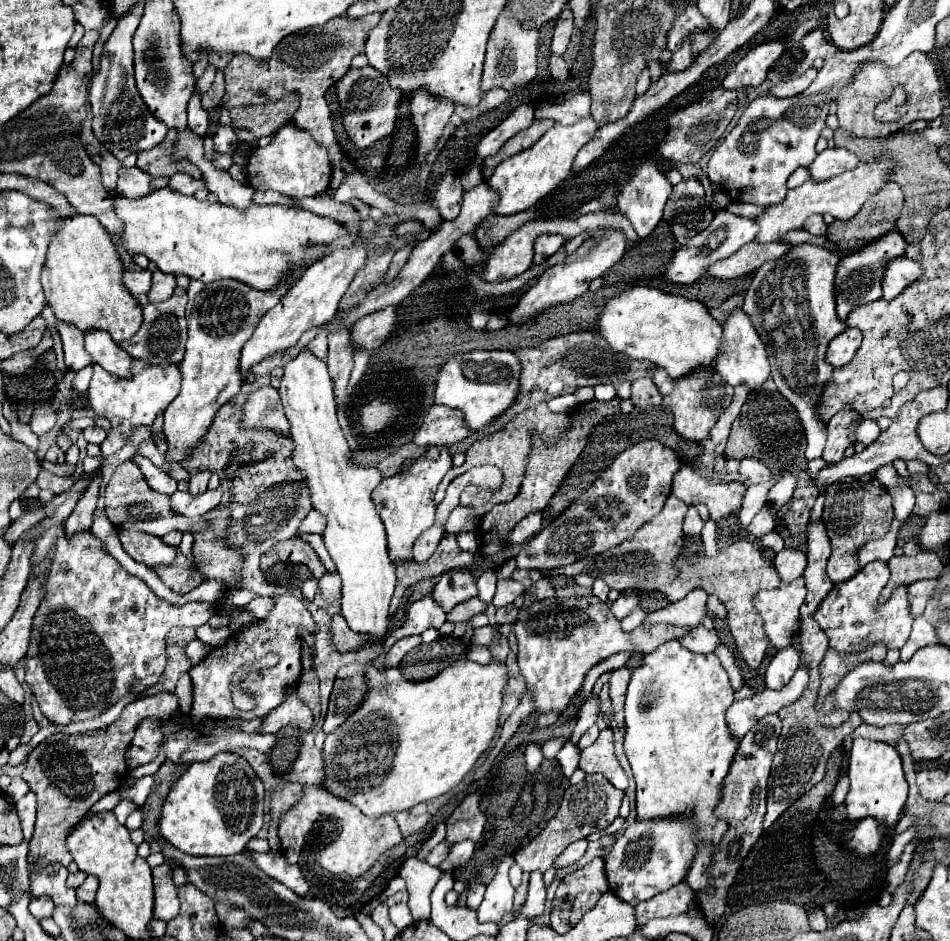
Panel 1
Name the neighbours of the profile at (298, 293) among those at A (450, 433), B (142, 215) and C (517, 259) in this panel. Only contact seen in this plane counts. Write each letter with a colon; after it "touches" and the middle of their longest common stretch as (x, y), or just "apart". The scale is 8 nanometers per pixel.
A: apart
B: touches (346, 246)
C: apart

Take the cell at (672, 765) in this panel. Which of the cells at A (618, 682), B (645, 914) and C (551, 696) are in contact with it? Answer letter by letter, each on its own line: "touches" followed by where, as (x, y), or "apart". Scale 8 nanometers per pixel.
A: touches (624, 706)
B: touches (689, 886)
C: touches (659, 645)

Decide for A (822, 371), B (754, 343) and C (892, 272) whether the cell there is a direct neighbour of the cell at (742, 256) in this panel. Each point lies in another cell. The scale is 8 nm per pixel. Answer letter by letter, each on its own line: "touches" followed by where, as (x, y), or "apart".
A: touches (773, 260)
B: apart
C: apart

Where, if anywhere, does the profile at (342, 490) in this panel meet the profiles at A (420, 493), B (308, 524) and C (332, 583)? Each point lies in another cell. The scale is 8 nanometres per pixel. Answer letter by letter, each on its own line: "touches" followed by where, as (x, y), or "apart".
A: touches (381, 521)
B: touches (322, 516)
C: touches (340, 582)

